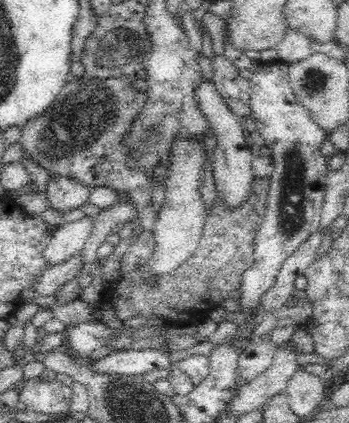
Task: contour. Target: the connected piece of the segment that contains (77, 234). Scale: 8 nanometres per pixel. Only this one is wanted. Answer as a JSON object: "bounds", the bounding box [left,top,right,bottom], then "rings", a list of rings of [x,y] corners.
{"bounds":[43,216,92,266],"rings":[[[84,216],[78,222],[70,222],[57,228],[51,236],[50,242],[43,250],[47,266],[56,266],[70,258],[72,254],[81,252],[86,242],[87,234],[91,231],[92,216]]]}

